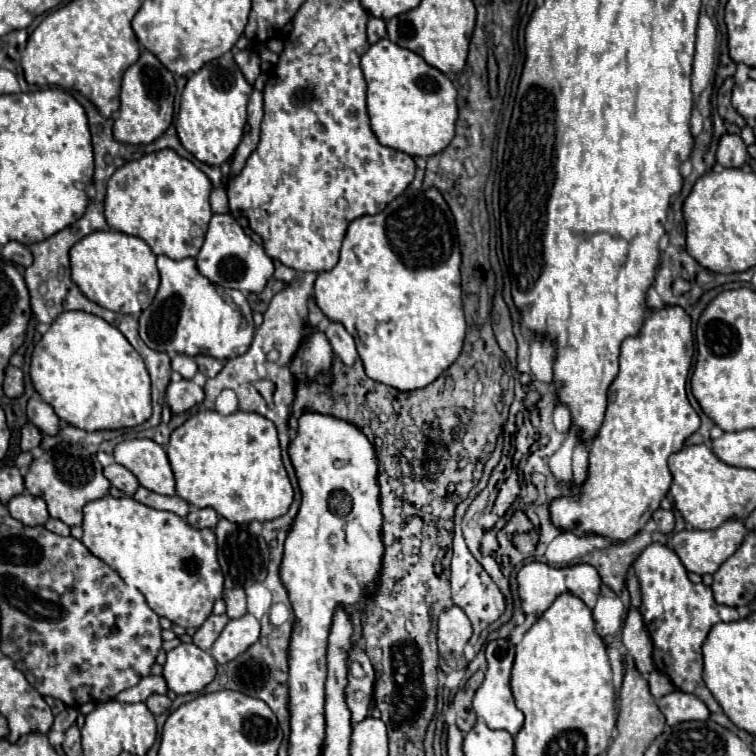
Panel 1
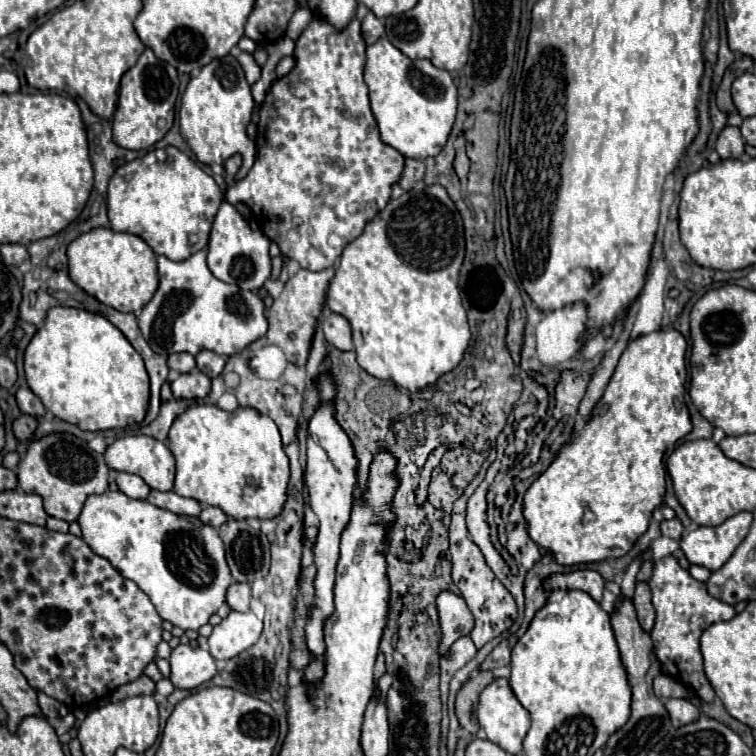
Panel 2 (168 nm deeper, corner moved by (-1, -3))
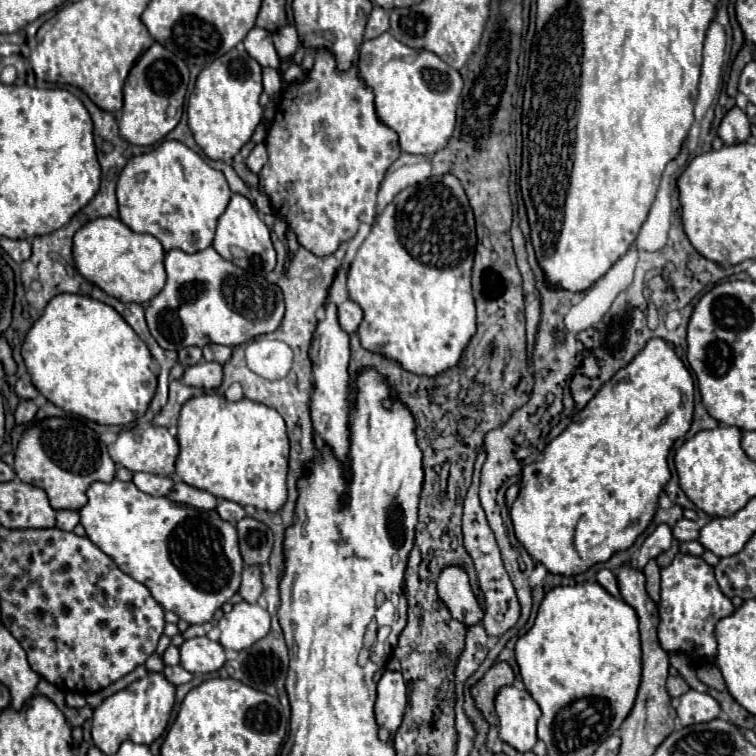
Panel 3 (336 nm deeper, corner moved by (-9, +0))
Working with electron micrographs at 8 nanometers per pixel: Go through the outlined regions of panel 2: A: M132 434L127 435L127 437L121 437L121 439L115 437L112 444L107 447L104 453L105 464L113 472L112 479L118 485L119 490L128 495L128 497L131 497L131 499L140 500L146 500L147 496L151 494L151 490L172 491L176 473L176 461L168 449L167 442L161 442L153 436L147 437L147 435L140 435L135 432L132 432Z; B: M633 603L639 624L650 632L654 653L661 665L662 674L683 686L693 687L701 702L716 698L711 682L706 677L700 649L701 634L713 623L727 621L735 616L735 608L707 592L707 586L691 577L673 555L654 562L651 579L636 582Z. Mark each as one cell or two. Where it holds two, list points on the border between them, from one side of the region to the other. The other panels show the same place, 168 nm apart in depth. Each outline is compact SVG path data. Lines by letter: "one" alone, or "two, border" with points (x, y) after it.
A: two, border (113, 472), (133, 472), (152, 489)
B: two, border (648, 582), (655, 613), (650, 632)

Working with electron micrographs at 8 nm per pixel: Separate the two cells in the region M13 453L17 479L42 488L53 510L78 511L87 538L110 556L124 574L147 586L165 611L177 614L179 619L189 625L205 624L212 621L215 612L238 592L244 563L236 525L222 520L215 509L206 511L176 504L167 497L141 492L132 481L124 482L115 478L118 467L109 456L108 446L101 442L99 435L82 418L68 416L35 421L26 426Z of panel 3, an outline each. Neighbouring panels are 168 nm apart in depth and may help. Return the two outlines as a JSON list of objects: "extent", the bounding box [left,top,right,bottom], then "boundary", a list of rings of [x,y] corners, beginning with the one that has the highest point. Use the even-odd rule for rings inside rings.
[{"extent":[13,416,118,511],"boundary":[[[74,416],[47,418],[26,426],[13,453],[17,479],[42,488],[55,511],[81,510],[87,504],[89,486],[94,482],[112,482],[118,470],[109,456],[108,446],[101,442],[86,421]]]},{"extent":[78,478,244,625],"boundary":[[[118,478],[108,483],[94,482],[87,489],[87,497],[87,504],[78,510],[87,538],[110,556],[124,574],[147,586],[165,611],[177,614],[189,625],[205,624],[212,621],[215,612],[238,592],[244,563],[236,525],[222,520],[215,509],[206,511],[176,504],[164,496],[145,494],[132,481],[124,482]]]}]

